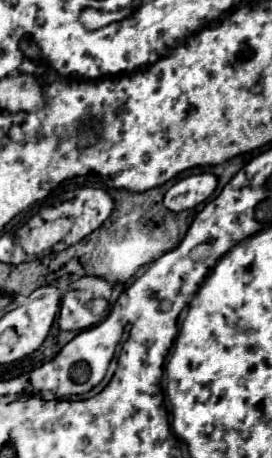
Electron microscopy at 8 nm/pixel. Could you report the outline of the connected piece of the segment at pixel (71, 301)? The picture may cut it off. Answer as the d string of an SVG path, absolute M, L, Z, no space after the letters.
M80 277L74 281L68 289L68 293L62 297L62 309L58 325L62 331L82 331L96 323L100 323L102 317L88 311L84 305L92 299L110 299L112 287L100 279L100 277Z

